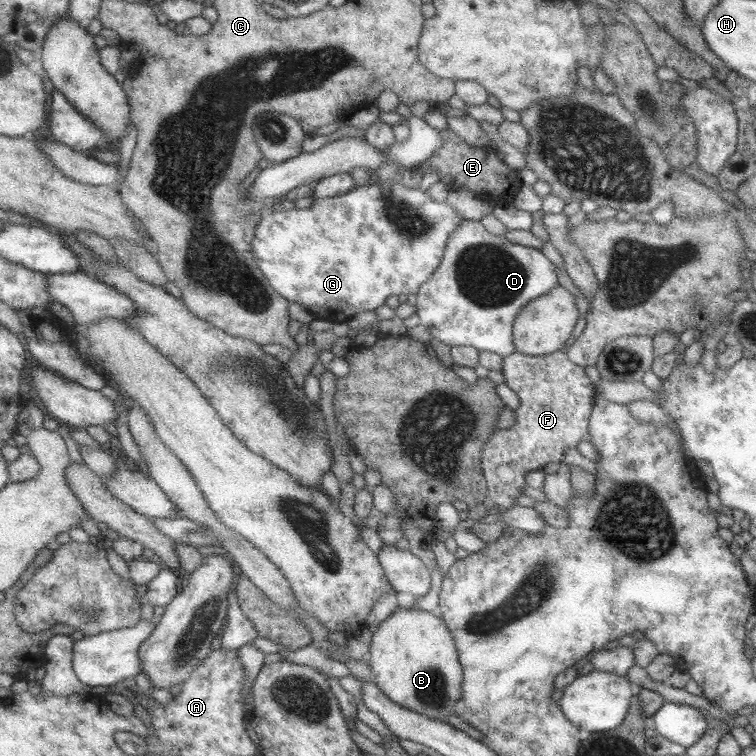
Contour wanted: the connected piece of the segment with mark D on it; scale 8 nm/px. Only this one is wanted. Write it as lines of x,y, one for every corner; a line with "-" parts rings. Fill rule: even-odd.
464,220
449,236
440,265
421,286
416,296
417,314
430,336
443,344
471,346
506,357
516,351
511,338
512,320
521,306
558,285
555,270
554,264
539,249
511,243
503,236
489,234
479,221

